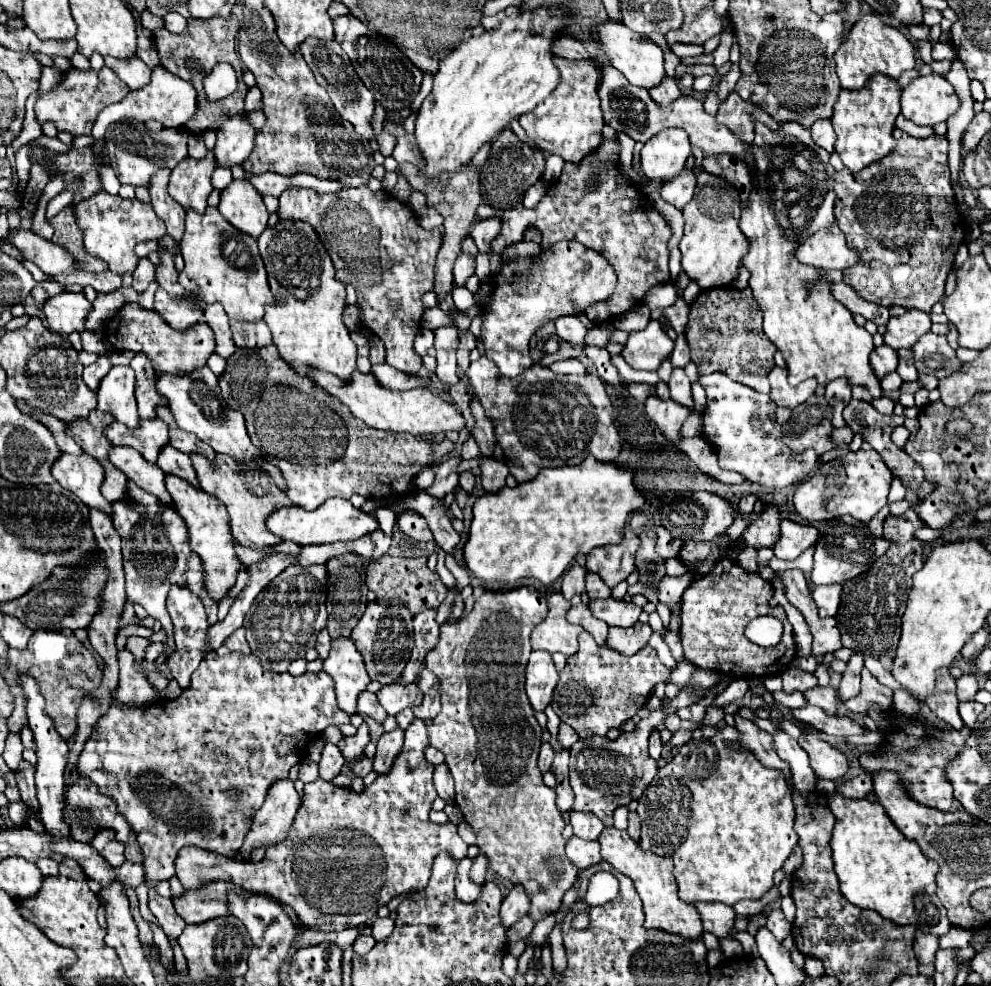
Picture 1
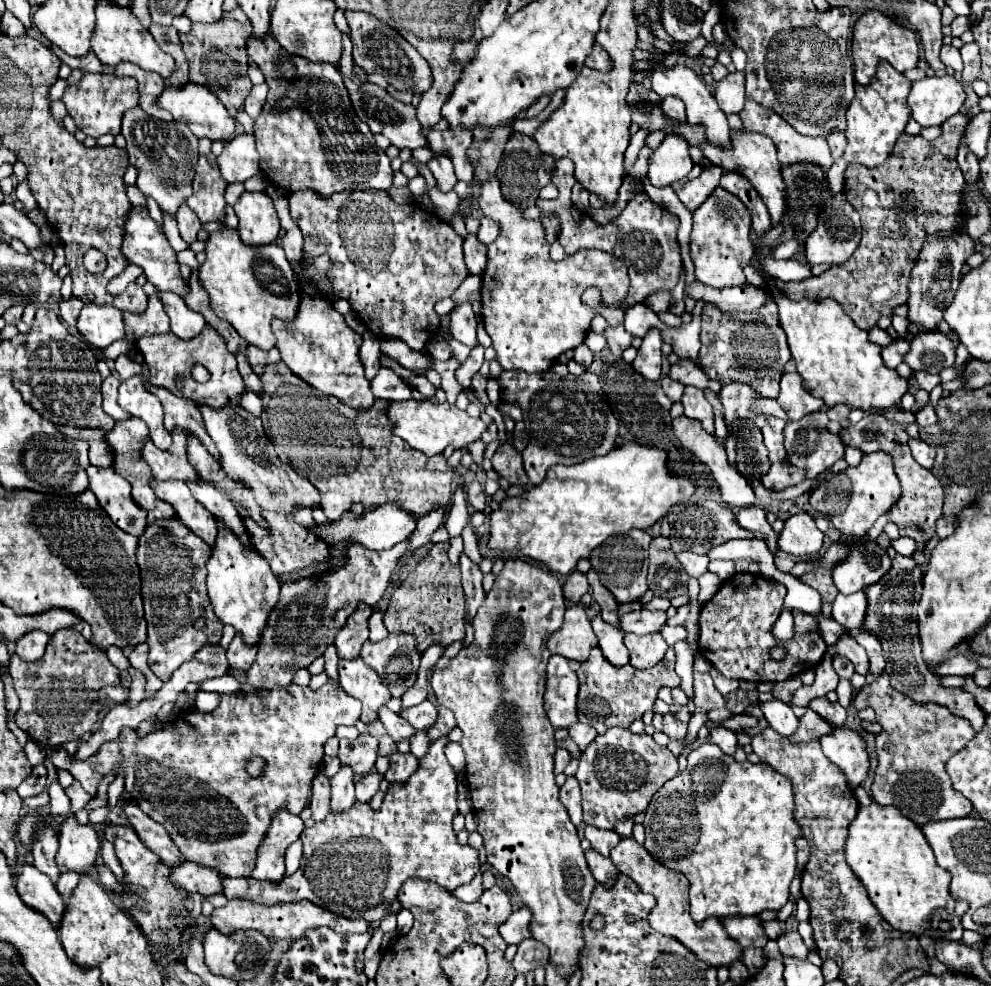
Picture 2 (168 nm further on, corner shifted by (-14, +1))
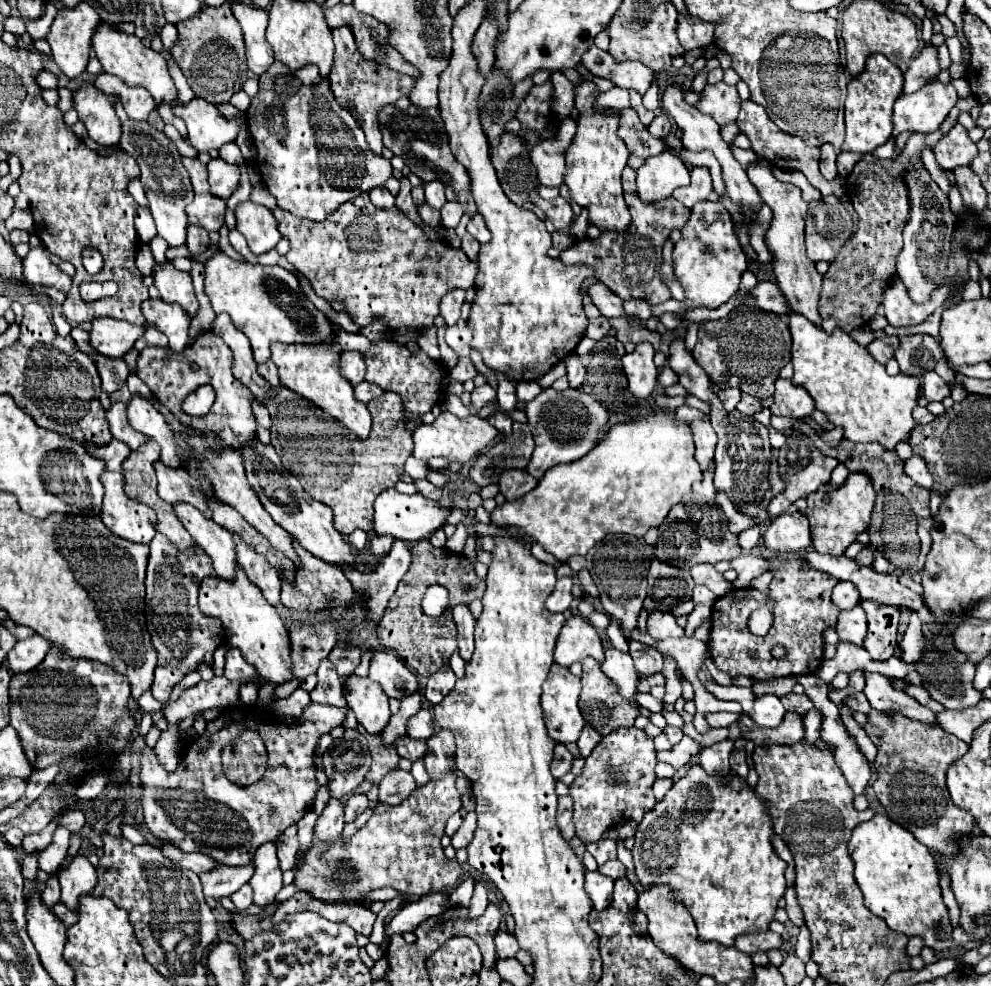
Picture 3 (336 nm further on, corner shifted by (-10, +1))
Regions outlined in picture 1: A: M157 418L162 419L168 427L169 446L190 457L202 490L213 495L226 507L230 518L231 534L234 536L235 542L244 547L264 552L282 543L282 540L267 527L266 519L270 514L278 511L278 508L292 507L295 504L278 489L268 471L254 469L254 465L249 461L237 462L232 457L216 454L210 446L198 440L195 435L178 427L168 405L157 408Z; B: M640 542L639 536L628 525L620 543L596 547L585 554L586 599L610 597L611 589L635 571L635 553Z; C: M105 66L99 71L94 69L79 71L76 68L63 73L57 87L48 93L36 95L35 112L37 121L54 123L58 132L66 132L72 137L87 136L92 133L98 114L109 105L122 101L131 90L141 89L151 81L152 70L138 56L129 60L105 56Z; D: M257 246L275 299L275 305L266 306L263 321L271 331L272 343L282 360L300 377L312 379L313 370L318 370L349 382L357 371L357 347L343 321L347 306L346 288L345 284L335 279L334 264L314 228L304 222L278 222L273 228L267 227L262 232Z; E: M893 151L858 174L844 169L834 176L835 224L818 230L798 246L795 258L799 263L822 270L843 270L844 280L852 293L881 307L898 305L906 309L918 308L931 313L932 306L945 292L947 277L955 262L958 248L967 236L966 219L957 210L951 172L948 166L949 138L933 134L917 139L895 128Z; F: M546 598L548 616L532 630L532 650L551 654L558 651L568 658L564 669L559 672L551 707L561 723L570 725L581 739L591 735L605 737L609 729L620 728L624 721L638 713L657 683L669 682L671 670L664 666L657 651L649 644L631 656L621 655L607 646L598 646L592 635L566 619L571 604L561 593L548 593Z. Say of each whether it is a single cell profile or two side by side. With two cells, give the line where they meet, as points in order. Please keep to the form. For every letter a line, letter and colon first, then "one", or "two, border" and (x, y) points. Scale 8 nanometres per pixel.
A: two, border (217, 454), (213, 461), (199, 453), (192, 453), (189, 456)
B: two, border (587, 572), (595, 573), (610, 590)
C: two, border (105, 66), (118, 77), (131, 89)
D: one
E: two, border (835, 222), (843, 232), (846, 244), (855, 250), (858, 255), (858, 262), (843, 270)
F: two, border (583, 631), (577, 639), (577, 651), (567, 657)

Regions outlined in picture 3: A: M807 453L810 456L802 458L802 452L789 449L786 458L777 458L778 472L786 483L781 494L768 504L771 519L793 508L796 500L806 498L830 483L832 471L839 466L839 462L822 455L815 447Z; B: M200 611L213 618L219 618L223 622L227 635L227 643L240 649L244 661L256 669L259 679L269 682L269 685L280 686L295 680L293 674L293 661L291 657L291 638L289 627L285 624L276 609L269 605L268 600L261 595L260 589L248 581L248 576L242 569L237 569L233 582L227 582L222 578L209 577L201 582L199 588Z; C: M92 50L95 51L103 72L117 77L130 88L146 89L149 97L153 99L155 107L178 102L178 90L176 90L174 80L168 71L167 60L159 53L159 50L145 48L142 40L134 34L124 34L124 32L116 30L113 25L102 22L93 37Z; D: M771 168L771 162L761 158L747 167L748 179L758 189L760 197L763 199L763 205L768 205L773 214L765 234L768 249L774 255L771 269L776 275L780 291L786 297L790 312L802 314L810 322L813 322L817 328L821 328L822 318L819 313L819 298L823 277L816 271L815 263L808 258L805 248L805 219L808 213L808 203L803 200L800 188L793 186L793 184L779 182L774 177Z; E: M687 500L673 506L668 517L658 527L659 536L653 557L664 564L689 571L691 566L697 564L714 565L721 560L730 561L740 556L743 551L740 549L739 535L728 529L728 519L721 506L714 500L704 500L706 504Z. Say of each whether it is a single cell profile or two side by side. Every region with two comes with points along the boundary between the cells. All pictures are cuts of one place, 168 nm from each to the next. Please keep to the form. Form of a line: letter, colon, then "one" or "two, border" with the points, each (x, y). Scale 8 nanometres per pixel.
A: one
B: one
C: one
D: one
E: one

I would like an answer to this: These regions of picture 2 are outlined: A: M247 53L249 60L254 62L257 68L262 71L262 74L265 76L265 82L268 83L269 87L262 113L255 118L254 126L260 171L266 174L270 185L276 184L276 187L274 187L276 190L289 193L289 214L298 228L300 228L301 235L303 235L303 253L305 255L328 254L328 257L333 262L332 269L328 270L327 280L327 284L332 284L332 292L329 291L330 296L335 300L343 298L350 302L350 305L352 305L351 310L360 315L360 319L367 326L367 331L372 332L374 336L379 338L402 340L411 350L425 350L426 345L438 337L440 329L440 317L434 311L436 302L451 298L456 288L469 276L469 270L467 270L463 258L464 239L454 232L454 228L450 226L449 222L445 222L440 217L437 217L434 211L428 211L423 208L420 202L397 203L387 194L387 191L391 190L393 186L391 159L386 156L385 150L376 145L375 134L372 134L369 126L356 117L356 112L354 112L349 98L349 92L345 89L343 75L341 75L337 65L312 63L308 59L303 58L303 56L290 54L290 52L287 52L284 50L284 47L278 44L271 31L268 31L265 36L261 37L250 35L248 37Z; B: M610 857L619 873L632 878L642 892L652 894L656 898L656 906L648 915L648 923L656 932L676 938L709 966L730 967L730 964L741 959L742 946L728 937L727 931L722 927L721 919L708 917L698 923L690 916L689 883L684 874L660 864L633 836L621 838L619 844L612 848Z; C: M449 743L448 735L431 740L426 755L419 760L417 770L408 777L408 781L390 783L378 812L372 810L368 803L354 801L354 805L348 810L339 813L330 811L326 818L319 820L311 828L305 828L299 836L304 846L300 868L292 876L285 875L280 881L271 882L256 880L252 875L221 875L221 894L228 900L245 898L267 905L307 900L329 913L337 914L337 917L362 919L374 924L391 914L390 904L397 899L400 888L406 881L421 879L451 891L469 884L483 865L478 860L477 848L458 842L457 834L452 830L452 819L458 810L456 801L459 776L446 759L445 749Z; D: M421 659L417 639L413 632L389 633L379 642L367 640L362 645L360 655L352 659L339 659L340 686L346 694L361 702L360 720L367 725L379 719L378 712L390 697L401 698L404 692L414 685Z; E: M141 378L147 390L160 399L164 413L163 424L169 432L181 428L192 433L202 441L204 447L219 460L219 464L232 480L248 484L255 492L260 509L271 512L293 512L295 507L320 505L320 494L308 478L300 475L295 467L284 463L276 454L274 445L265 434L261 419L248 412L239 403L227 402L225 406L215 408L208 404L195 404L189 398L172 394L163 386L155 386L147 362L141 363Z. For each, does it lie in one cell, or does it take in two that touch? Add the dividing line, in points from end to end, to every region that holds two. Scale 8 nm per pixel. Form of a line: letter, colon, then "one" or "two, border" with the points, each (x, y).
A: two, border (386, 191), (376, 188), (356, 189), (337, 191), (325, 196), (308, 188), (289, 193)
B: one
C: one
D: two, border (359, 656), (377, 674), (391, 696)
E: two, border (197, 404), (196, 408), (203, 421), (203, 426), (216, 448), (219, 459)

